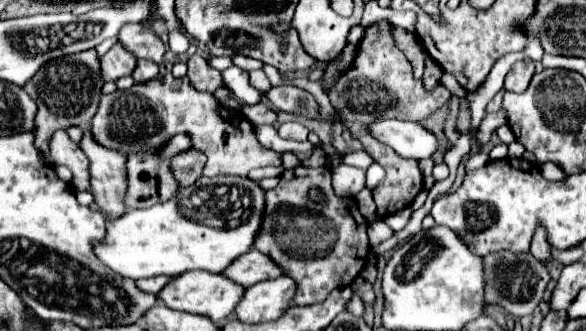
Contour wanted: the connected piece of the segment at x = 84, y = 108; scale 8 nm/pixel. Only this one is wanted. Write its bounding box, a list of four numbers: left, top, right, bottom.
[23,39,117,155]

